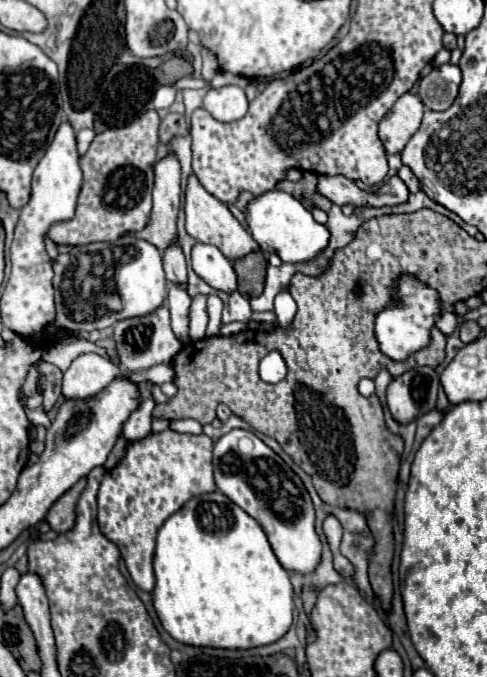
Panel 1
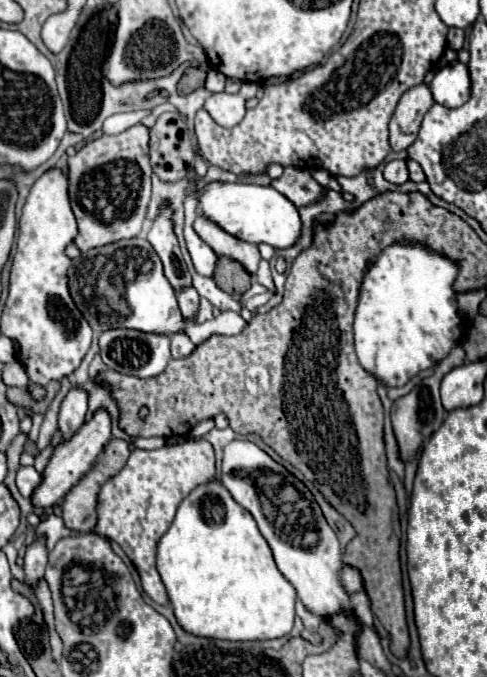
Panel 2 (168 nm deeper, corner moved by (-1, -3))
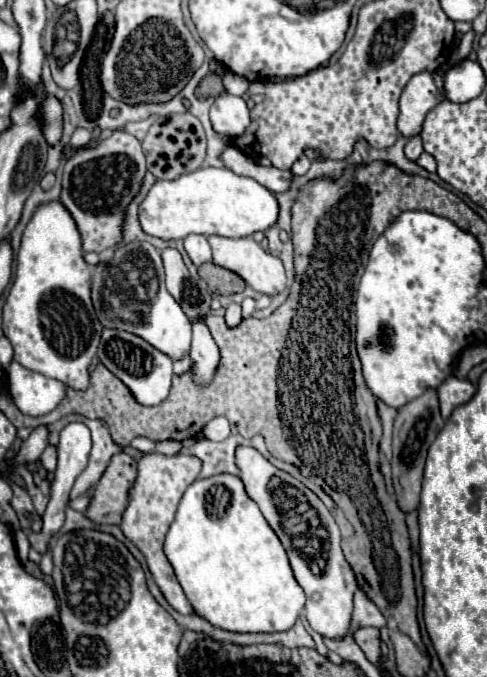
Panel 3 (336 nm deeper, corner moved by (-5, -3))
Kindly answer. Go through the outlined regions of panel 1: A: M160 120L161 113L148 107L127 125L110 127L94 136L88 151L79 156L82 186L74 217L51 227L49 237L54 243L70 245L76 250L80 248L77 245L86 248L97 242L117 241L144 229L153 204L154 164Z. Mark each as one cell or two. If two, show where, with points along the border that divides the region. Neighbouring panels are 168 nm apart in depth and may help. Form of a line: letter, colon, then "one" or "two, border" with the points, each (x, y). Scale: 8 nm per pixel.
A: one

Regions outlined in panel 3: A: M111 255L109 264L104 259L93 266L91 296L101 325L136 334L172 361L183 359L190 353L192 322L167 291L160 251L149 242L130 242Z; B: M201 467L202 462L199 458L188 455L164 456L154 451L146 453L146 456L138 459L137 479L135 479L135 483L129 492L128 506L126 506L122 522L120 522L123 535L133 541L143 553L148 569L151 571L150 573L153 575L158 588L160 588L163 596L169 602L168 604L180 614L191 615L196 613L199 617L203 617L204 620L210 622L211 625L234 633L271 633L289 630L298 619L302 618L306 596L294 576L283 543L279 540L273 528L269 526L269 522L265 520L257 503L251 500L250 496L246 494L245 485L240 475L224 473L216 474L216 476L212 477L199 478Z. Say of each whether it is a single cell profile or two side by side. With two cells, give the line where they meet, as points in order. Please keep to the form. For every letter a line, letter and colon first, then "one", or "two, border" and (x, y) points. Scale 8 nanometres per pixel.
A: one
B: two, border (198, 477), (182, 493), (163, 543), (163, 551), (173, 568), (174, 576), (195, 612)

